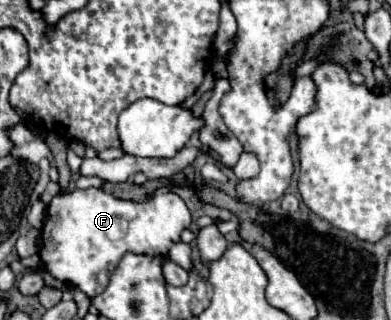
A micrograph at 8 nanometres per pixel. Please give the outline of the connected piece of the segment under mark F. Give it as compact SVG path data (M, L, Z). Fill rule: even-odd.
M99 188L73 190L51 200L41 232L39 256L53 278L93 298L105 290L107 272L125 252L167 254L189 224L189 208L175 192L153 194L143 202L131 202L115 198Z

